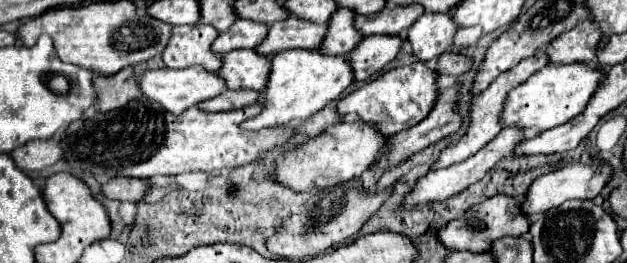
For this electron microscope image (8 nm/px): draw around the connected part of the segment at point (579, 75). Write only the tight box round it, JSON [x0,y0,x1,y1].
[502,63,606,131]

